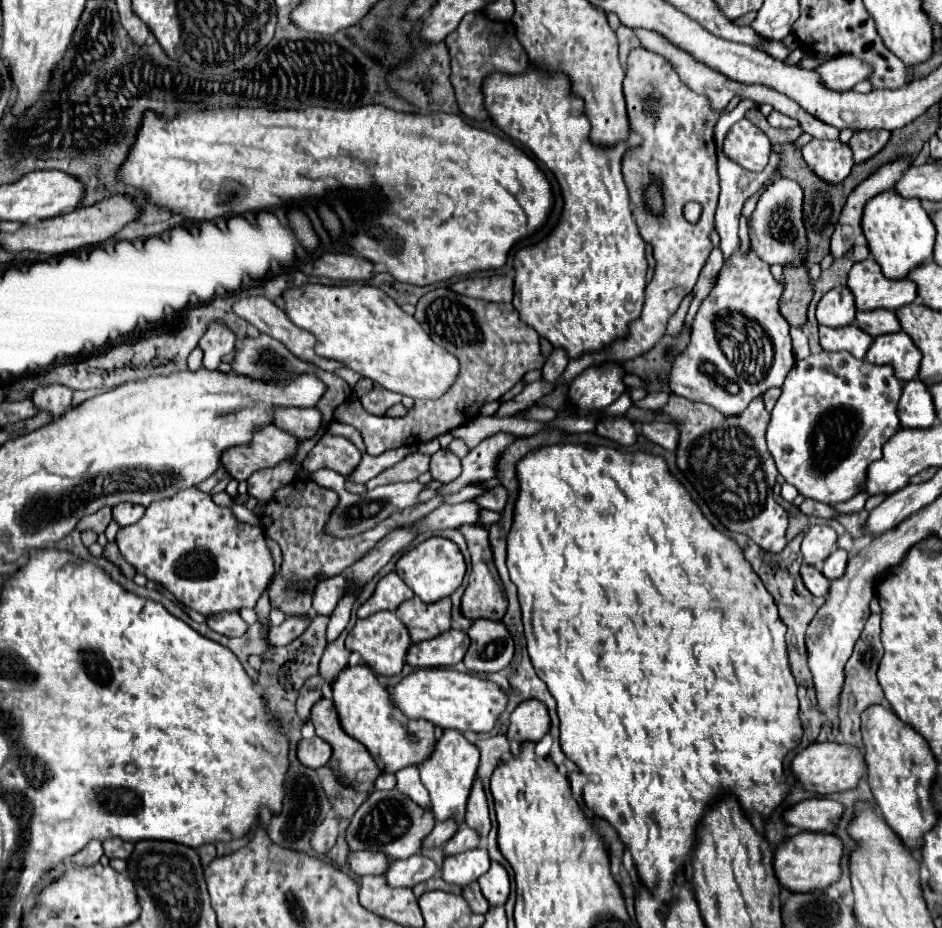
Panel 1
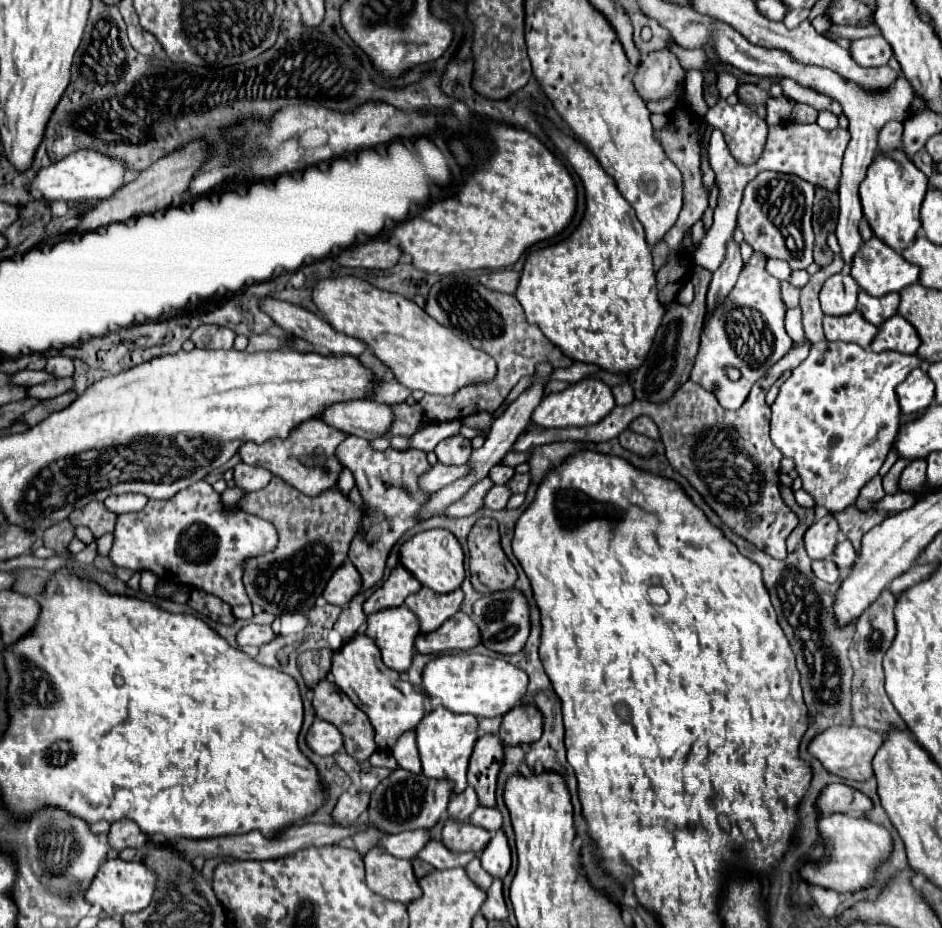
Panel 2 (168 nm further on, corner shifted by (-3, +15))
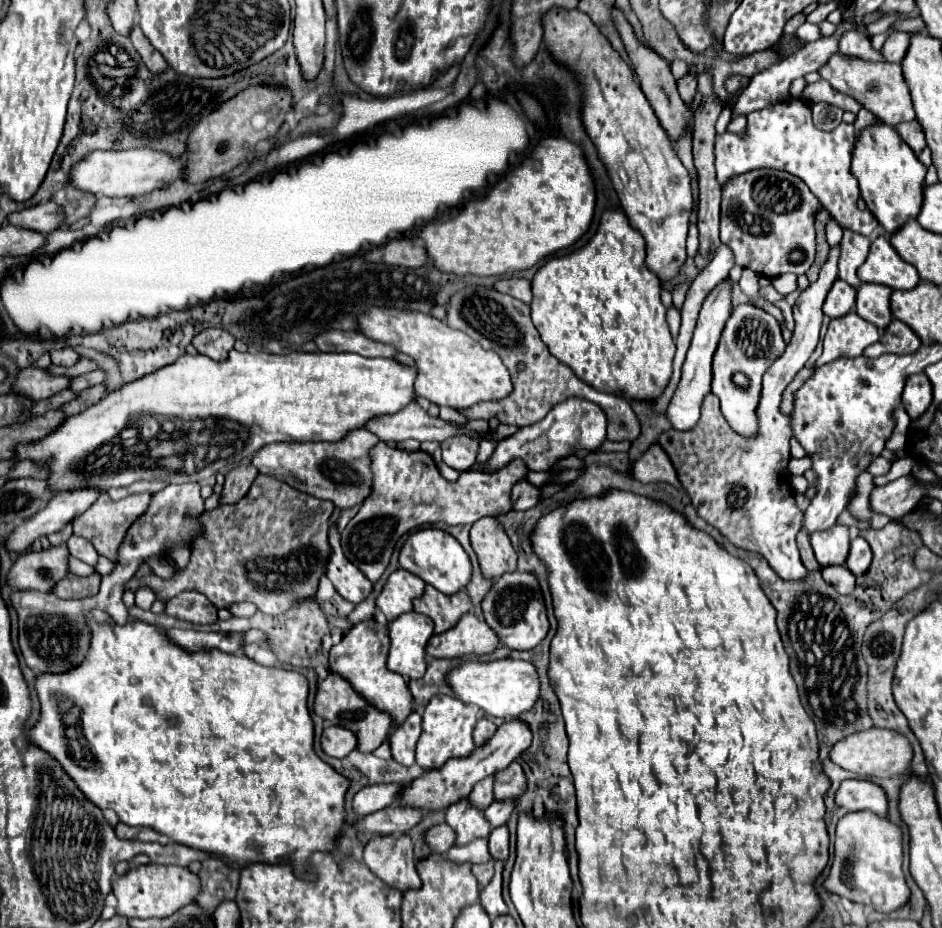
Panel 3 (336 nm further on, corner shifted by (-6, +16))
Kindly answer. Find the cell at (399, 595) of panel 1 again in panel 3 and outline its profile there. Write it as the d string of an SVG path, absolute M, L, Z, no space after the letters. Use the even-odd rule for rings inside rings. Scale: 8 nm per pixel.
M396 570L388 576L384 590L380 592L376 606L384 612L388 622L396 620L400 614L412 610L412 600L424 594L426 582L416 574L406 570Z

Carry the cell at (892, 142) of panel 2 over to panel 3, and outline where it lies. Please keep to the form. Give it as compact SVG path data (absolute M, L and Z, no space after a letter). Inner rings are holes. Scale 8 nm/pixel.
M916 120L898 124L898 126L896 126L896 132L900 134L900 138L902 138L916 154L920 154L920 152L926 148L926 140L924 140L922 126L920 126Z

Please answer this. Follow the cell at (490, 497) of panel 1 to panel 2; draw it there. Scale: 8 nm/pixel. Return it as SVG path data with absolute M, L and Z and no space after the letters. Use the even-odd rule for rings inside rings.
M517 473L513 479L509 479L509 487L511 487L511 493L525 493L529 487L529 475Z

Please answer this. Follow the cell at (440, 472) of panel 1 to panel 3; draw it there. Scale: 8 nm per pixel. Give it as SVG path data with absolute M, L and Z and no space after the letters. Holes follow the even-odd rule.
M466 436L448 438L442 444L442 460L458 472L470 470L476 462L476 454L478 454L478 442L468 440Z

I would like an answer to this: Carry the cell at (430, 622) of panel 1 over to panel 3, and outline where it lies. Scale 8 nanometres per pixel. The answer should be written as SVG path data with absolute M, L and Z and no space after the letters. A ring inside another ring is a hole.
M426 586L424 596L416 598L414 610L432 618L434 632L442 634L442 632L450 630L466 612L472 612L474 604L464 590L460 590L452 596L446 596L442 592L438 592L436 588Z

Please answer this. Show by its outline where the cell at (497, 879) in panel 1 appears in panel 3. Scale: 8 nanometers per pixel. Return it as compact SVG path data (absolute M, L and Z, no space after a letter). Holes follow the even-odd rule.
M500 826L490 832L490 854L494 860L508 858L508 826Z

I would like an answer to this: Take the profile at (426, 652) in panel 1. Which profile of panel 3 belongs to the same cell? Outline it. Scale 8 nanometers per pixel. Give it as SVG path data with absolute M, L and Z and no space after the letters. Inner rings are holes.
M464 614L456 628L444 634L434 634L428 640L426 652L432 658L462 658L466 654L490 654L500 646L496 632L484 622L474 618L474 614Z

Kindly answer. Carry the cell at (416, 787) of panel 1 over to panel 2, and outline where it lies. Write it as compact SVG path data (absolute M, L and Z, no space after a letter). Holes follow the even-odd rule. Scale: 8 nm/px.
M405 733L401 737L401 741L397 741L397 745L393 747L393 757L397 759L399 767L413 771L413 773L421 773L421 761L419 761L419 751L415 745L415 733Z

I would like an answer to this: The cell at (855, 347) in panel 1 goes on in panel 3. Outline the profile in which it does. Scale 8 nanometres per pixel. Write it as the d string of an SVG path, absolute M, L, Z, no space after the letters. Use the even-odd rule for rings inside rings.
M848 312L842 318L830 320L824 338L824 354L816 360L816 364L826 364L840 356L860 356L864 348L878 342L878 338L880 332L874 324L866 322L856 312Z

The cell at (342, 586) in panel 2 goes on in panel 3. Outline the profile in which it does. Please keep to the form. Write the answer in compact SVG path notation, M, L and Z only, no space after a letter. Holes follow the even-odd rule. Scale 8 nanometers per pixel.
M338 544L332 546L326 574L334 584L336 592L354 604L360 604L372 592L372 582L344 556Z

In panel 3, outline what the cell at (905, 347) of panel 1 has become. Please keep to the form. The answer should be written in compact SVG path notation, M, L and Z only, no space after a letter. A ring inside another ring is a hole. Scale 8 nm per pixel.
M892 320L880 340L864 350L864 356L876 358L882 354L912 354L920 348L920 338L900 320Z

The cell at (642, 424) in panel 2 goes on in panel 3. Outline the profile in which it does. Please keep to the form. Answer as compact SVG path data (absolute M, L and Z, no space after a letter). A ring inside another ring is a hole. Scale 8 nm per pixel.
M468 286L460 292L456 292L448 304L448 320L446 320L452 328L466 332L470 338L474 338L480 346L484 346L486 350L494 350L504 366L508 368L510 376L512 376L512 384L514 384L514 392L500 400L500 402L480 402L474 404L466 410L460 410L460 414L468 416L468 418L484 418L490 420L492 416L496 416L502 424L518 424L518 426L530 426L540 422L550 408L554 408L556 404L568 400L568 398L582 398L582 400L590 400L594 404L598 404L606 418L608 418L608 440L612 442L620 442L620 440L636 440L640 434L640 424L636 414L632 412L630 404L622 398L616 396L608 396L606 392L598 392L590 386L586 386L584 382L580 382L574 372L564 366L562 362L558 362L548 346L540 340L538 330L534 328L532 320L530 320L530 306L526 306L524 302L506 296L502 292L496 292L494 288L484 288L484 286ZM518 364L524 364L524 370L518 370Z

